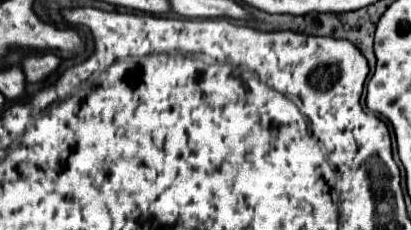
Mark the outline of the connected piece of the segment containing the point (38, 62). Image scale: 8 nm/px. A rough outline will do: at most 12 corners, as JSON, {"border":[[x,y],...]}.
{"border":[[52,53],[22,59],[30,83],[42,83],[58,67]]}

